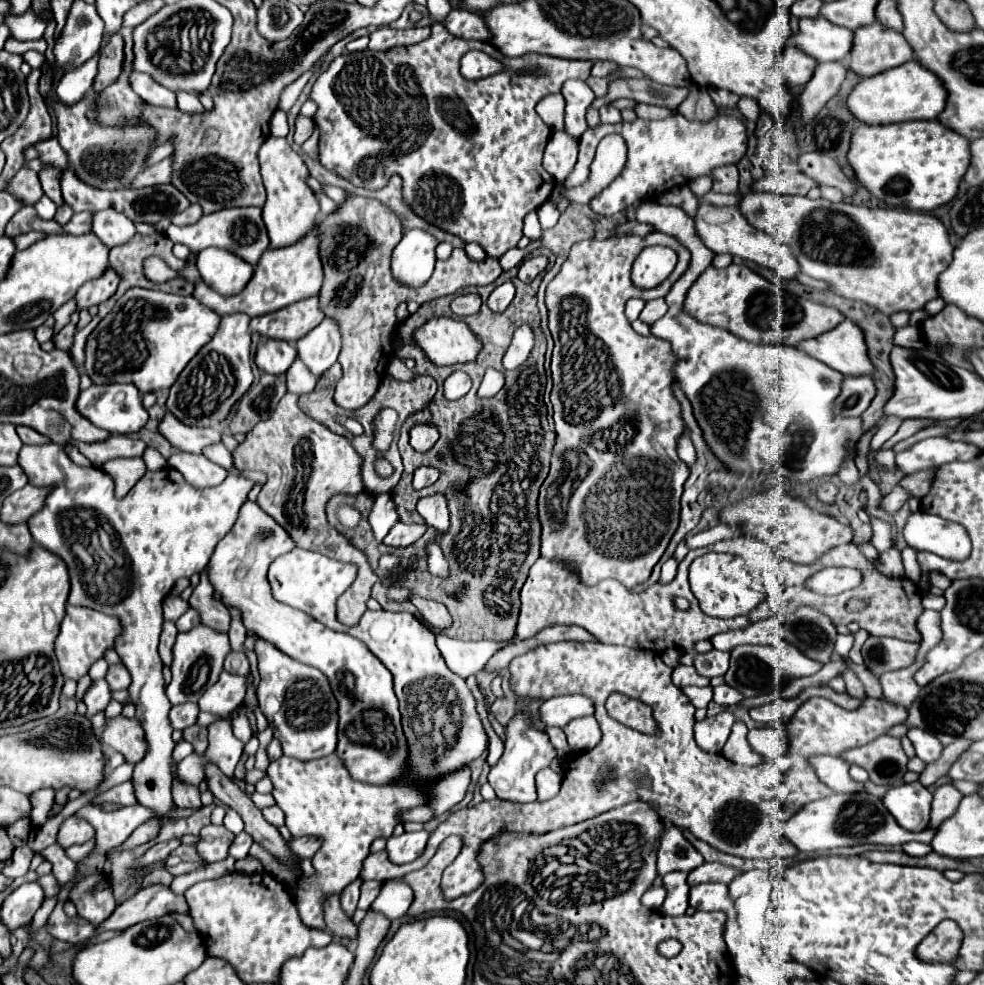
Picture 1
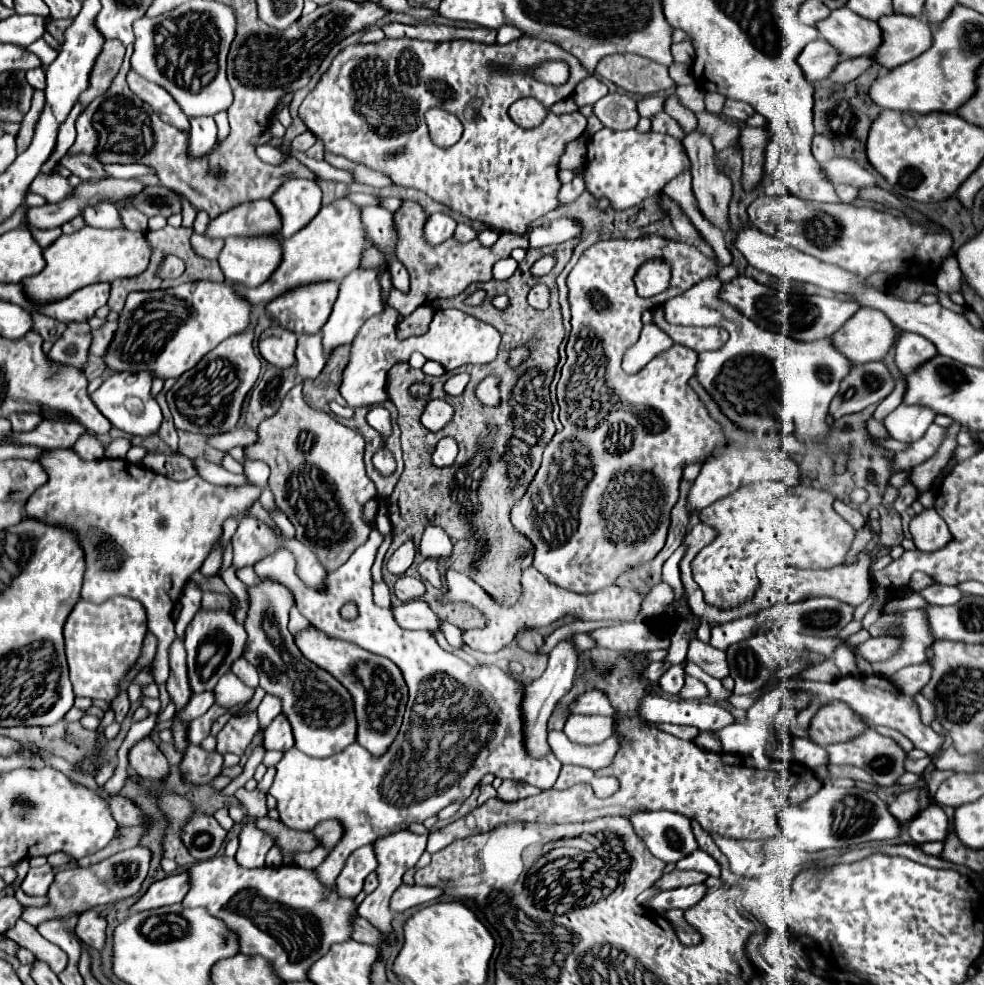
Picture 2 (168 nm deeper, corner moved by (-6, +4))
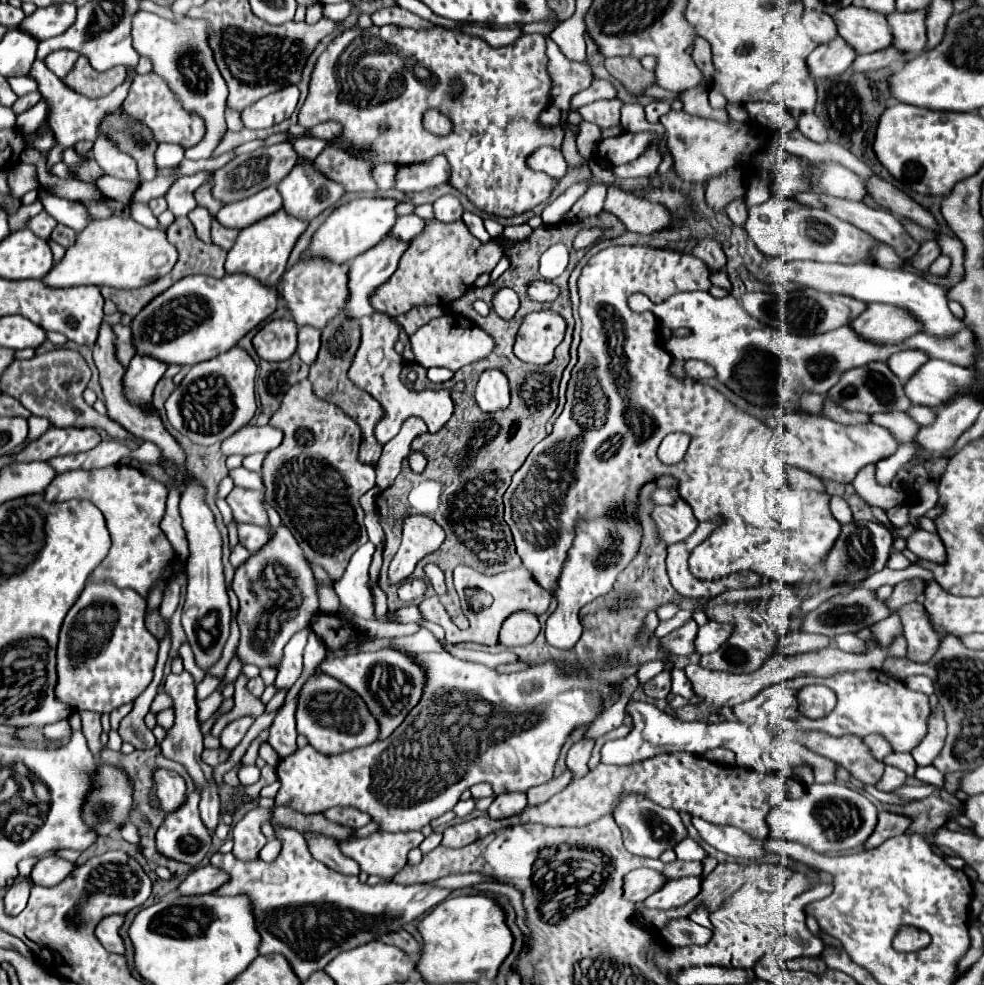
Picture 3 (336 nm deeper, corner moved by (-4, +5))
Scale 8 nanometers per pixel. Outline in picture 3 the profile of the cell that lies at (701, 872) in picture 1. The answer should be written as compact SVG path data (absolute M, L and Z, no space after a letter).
M637 868L625 876L623 892L627 900L643 902L647 896L657 892L665 882L667 878L661 872L651 870L651 868Z

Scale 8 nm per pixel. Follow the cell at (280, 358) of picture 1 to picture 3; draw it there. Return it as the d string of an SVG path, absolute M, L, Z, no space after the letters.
M275 318L261 326L253 338L255 352L261 360L281 362L289 360L297 348L297 326L289 318Z

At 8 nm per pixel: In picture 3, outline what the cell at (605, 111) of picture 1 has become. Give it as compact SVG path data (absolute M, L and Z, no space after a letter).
M619 98L613 100L597 100L593 104L587 104L579 108L583 120L597 124L599 128L611 128L621 124L621 106L623 102Z

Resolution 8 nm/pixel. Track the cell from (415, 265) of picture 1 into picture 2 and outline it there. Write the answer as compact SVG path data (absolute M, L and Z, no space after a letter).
M433 213L427 221L427 229L425 229L425 237L427 237L427 243L431 245L439 245L443 241L447 241L447 237L453 235L457 227L457 221L451 217L451 215L445 215L445 213Z

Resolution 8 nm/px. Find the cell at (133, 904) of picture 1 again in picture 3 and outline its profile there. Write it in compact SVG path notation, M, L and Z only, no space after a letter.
M203 866L193 870L179 886L177 894L181 896L195 896L195 894L209 894L213 888L217 890L227 880L227 874L215 866Z

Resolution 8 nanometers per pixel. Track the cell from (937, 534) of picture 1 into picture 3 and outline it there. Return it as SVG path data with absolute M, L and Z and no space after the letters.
M917 528L907 538L907 548L915 556L931 560L931 562L943 562L945 560L945 548L943 548L943 542L941 542L937 532L927 532L927 530Z

